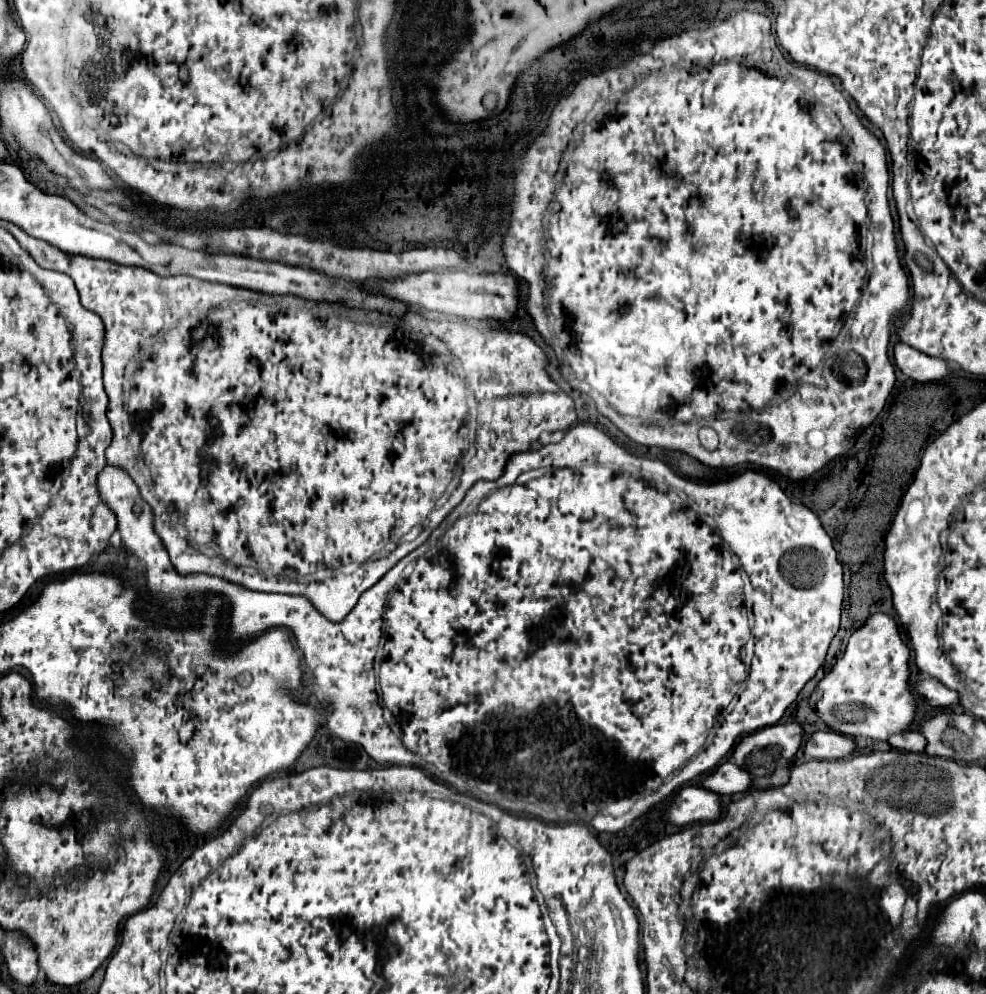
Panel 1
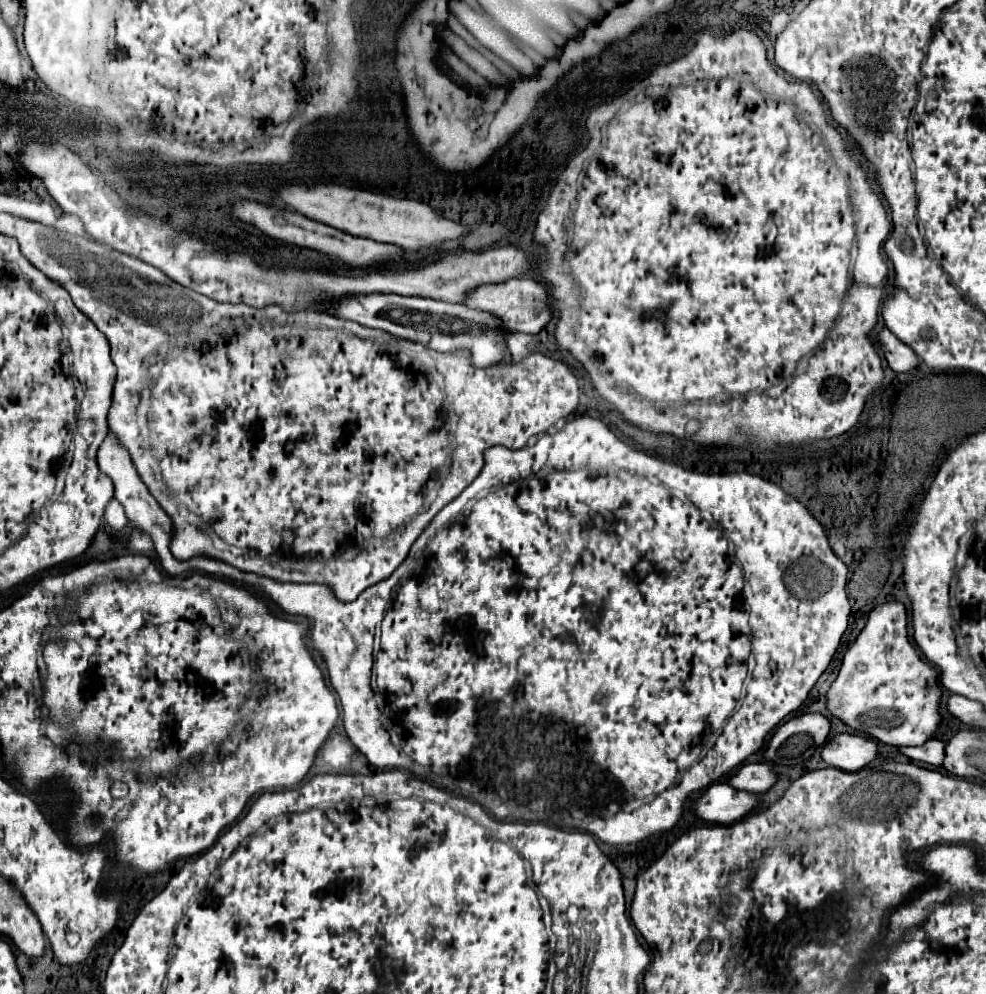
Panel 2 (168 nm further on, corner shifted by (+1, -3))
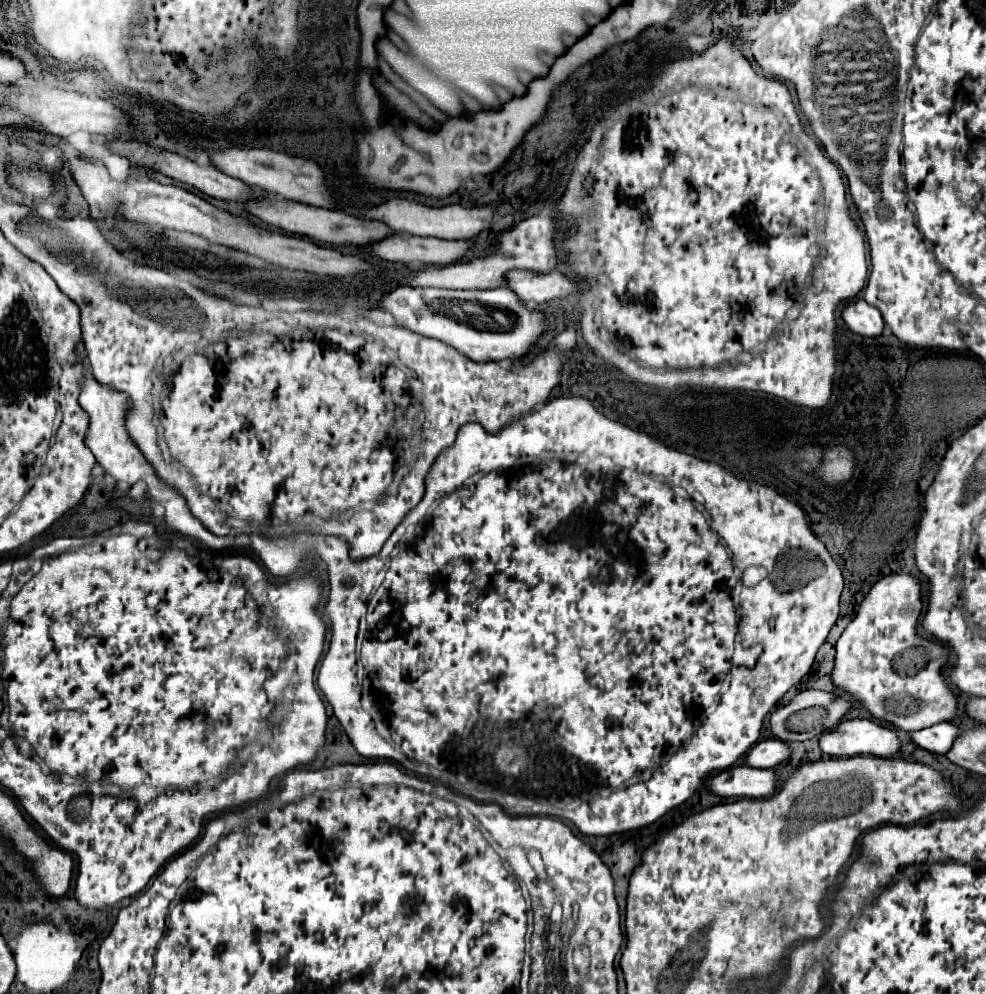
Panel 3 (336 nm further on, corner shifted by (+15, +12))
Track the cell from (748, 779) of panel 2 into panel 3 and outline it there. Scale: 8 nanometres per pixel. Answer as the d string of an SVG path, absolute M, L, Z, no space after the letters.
M778 738L758 742L746 756L746 764L752 768L774 768L790 756L790 746Z

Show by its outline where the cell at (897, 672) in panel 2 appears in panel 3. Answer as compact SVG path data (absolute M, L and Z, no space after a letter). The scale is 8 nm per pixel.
M890 574L878 580L862 600L856 618L848 624L836 644L836 666L832 680L838 688L848 692L854 700L866 706L866 710L882 722L890 722L896 728L914 732L934 726L944 720L952 720L958 710L958 698L946 686L944 668L948 666L948 648L936 638L918 634L918 618L922 614L922 586L912 574Z

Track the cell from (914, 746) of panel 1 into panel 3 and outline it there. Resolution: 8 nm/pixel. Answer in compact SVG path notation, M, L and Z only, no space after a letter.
M940 722L940 724L934 724L930 728L924 728L924 730L918 730L918 732L912 732L912 740L916 746L924 748L924 750L930 750L934 754L944 754L952 748L954 740L960 736L960 728L952 722Z

